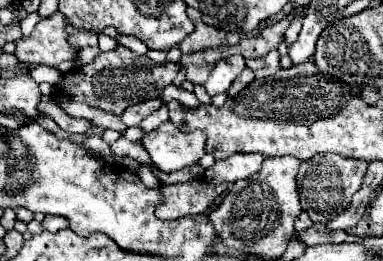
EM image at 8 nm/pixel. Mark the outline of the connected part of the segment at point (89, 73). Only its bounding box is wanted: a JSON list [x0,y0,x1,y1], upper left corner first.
[58,45,180,115]

